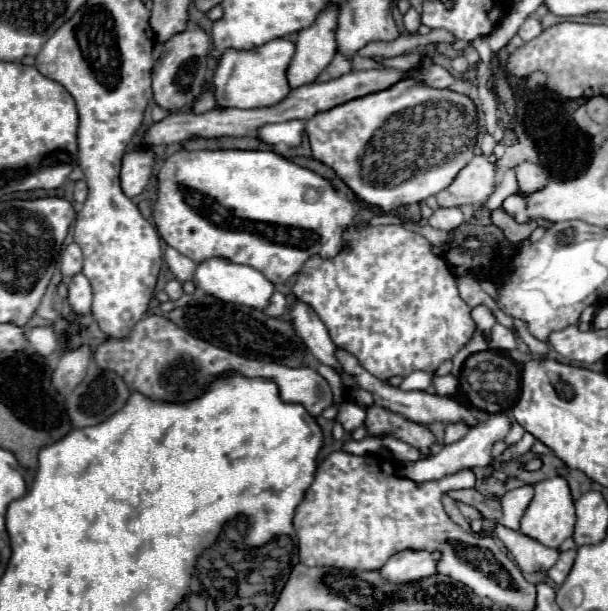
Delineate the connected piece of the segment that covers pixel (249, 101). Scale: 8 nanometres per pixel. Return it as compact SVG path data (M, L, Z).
M285 38L261 44L253 50L225 50L213 72L213 94L219 108L265 108L281 102L289 92L285 70L295 46Z

